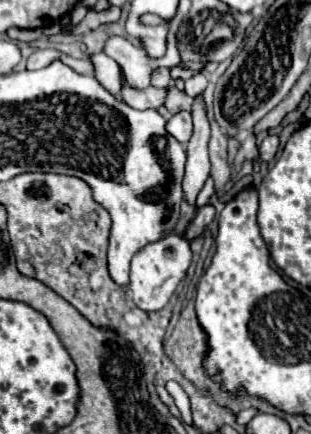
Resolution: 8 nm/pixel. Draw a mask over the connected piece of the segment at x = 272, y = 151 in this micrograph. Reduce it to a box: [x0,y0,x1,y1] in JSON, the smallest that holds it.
[259,134,279,162]

